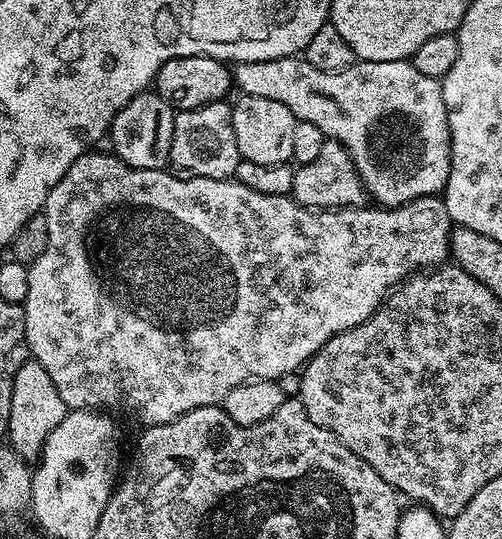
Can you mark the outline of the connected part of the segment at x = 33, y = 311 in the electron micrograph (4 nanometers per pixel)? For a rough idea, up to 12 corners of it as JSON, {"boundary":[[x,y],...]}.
{"boundary":[[90,150],[25,341],[141,426],[294,375],[450,259],[317,211]]}

